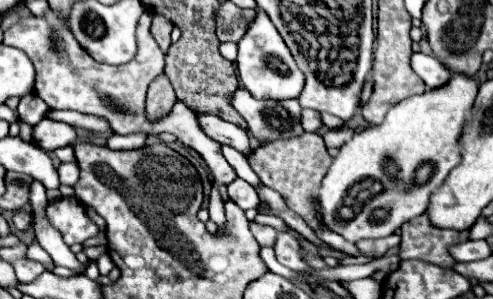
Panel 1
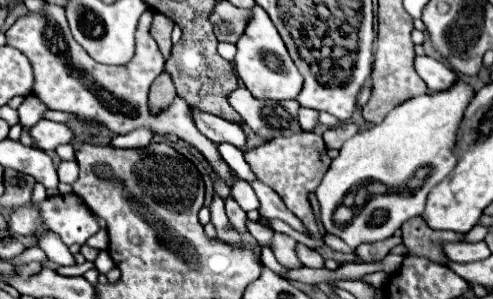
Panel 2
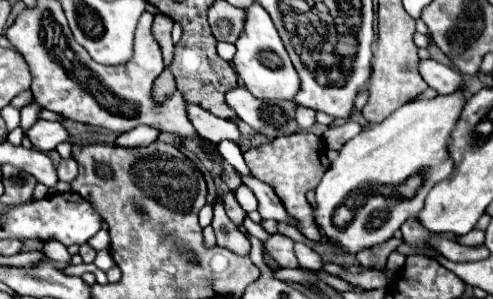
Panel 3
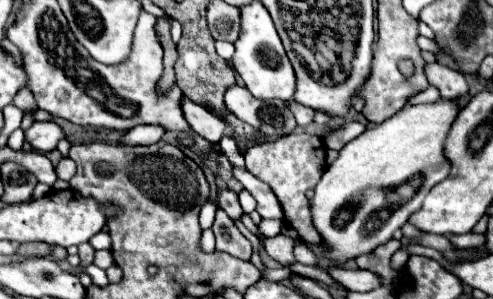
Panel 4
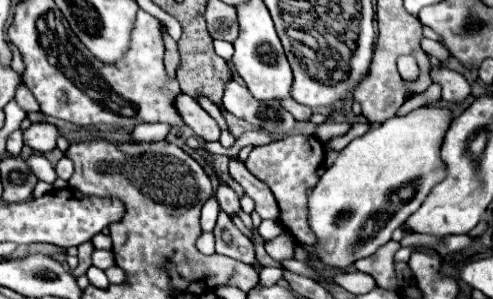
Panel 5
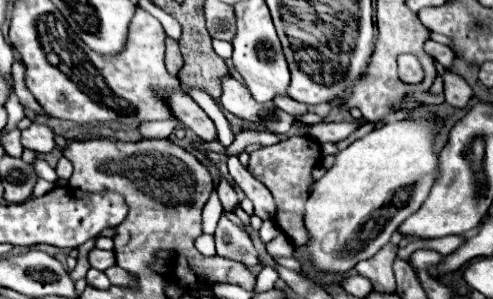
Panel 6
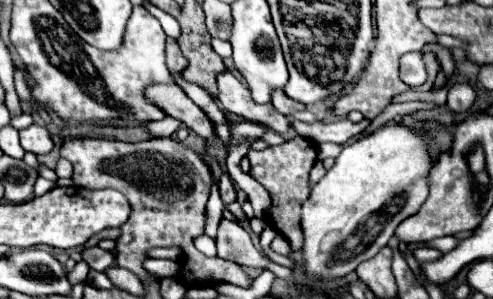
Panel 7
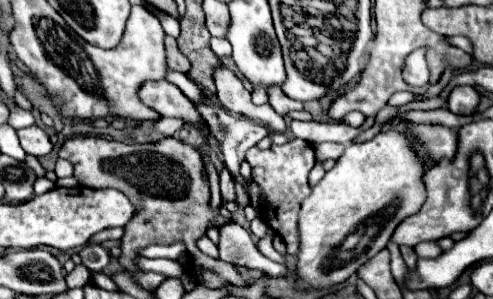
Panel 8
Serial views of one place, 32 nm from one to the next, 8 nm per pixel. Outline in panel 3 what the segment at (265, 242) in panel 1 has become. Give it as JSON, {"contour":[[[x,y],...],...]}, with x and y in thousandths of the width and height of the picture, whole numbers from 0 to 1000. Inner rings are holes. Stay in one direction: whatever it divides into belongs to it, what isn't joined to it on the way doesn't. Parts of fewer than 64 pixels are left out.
{"contour":[[[499,729],[499,736],[495,736],[495,763],[503,769],[503,783],[511,783],[515,796],[523,796],[531,816],[548,796],[548,783],[531,763],[531,749],[519,749],[519,742],[511,742],[507,729]]]}

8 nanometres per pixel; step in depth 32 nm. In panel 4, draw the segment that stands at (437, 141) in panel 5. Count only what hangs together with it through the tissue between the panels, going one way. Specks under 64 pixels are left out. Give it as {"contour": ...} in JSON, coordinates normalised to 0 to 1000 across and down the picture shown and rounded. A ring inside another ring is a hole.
{"contour":[[[888,328],[868,348],[819,355],[787,401],[746,421],[726,462],[710,468],[690,502],[690,522],[661,562],[653,602],[637,629],[637,662],[629,676],[633,742],[669,836],[665,863],[698,876],[755,843],[763,823],[787,809],[795,783],[852,702],[872,629],[913,582],[913,535],[901,522],[901,475],[921,401],[929,395],[929,375],[929,328]],[[844,582],[856,582],[856,622],[844,656],[824,682],[791,689],[783,702],[779,629],[803,629]],[[706,682],[718,682],[714,736],[694,763],[677,756],[682,709]]]}

